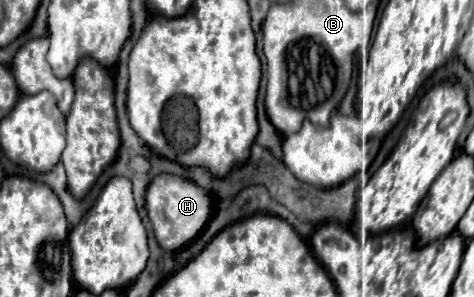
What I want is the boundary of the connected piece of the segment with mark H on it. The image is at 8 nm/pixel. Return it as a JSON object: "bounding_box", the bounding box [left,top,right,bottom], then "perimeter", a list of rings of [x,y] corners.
{"bounding_box":[146,175,212,251],"perimeter":[[[158,175],[146,193],[146,211],[156,235],[158,245],[164,251],[178,251],[190,243],[206,225],[212,211],[212,197],[194,185],[192,181],[180,179],[176,175]]]}

